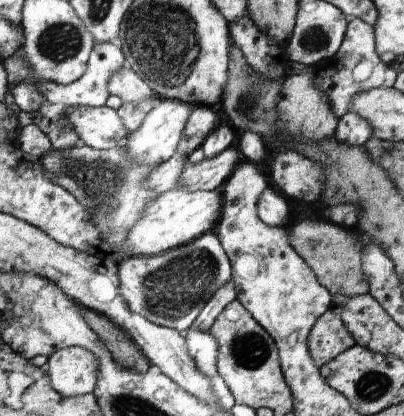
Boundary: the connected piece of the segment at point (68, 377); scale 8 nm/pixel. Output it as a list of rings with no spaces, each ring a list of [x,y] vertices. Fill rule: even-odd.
[[[82,347],[53,352],[45,368],[51,384],[63,397],[90,395],[100,380],[97,356]]]

